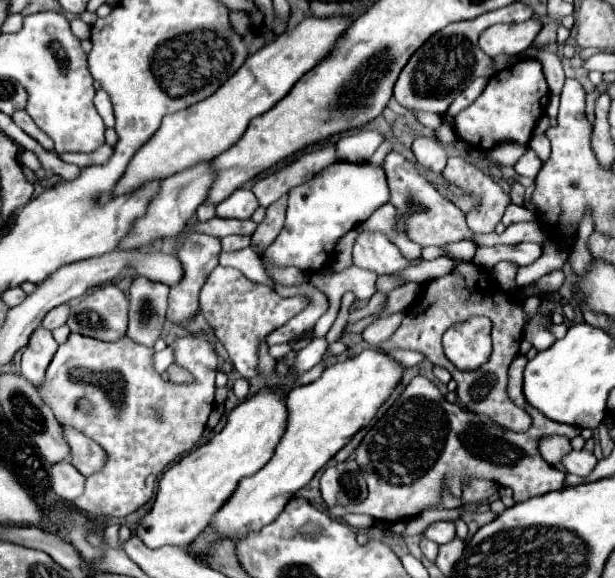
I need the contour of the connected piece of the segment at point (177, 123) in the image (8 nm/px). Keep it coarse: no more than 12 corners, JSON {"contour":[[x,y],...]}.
{"contour":[[308,16],[216,94],[162,120],[116,192],[228,150],[330,56],[348,20]]}

